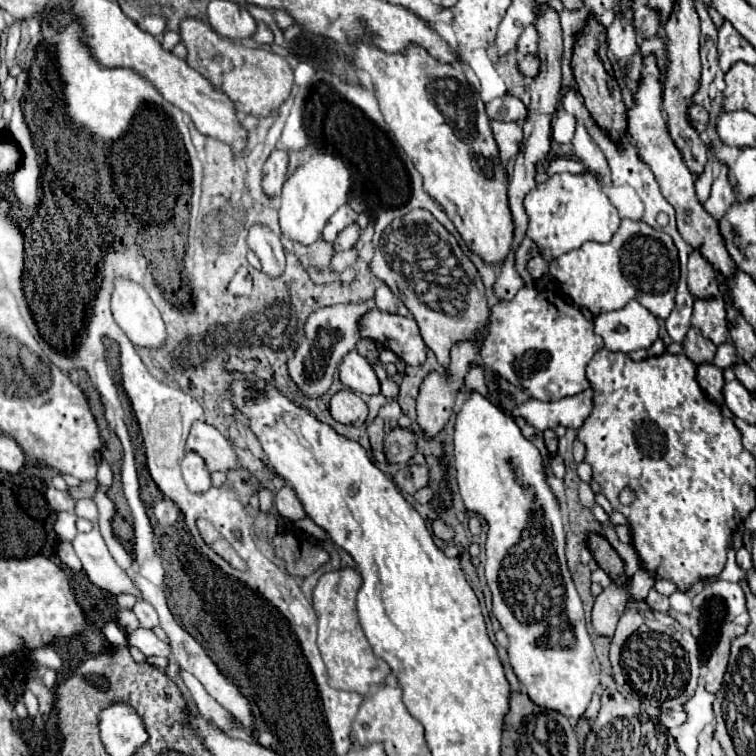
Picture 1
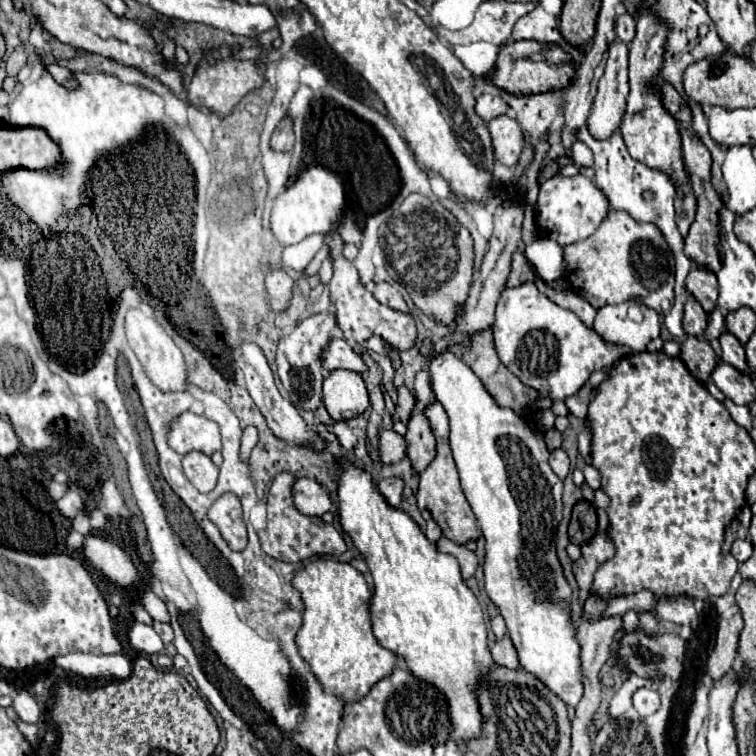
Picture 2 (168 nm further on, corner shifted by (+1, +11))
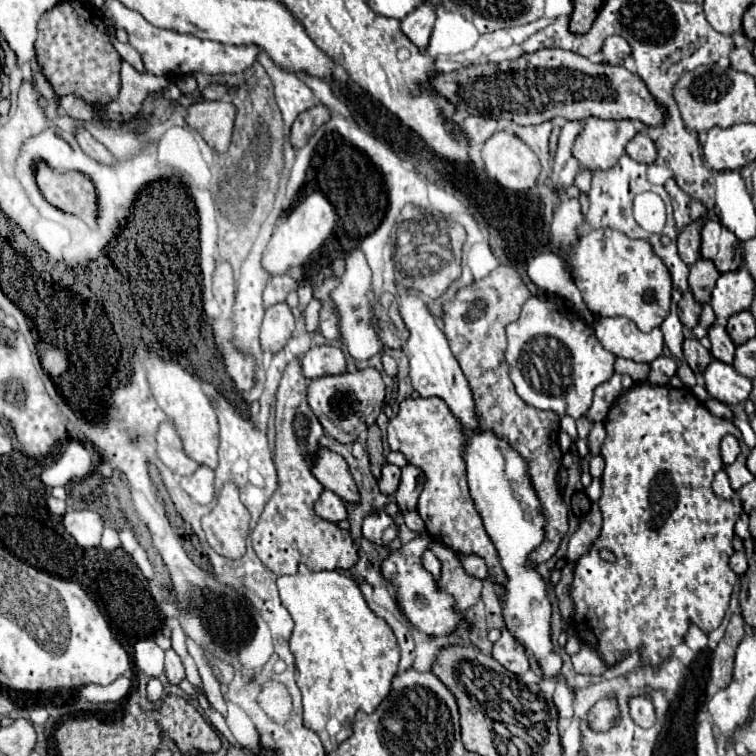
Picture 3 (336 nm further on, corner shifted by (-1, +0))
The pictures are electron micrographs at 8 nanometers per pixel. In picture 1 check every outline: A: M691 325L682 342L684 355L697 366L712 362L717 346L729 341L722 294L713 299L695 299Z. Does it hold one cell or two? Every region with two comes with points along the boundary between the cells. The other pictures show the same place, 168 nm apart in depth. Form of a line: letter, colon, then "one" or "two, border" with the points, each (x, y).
A: two, border (692, 327), (696, 328), (716, 346)

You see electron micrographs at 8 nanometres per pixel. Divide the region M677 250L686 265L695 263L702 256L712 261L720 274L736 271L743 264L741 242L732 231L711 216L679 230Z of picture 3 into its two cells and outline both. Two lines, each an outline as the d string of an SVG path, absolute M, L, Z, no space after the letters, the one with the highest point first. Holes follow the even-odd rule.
M706 216L702 221L700 253L714 263L720 274L736 271L743 264L741 242L715 217Z
M702 221L690 223L677 232L677 250L686 265L696 262L701 256Z

